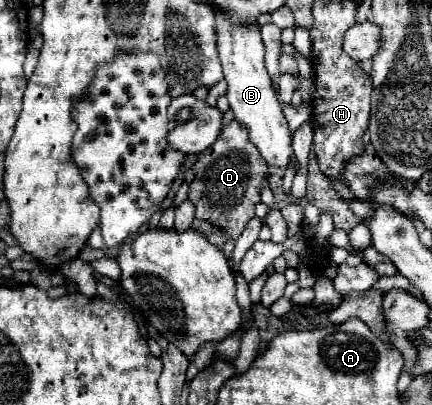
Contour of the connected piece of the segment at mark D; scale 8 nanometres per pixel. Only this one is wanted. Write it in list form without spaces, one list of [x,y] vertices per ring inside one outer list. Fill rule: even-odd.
[[[238,121],[228,123],[222,129],[222,139],[196,157],[198,159],[192,165],[194,181],[188,189],[188,199],[196,207],[196,219],[220,227],[230,239],[238,239],[248,221],[256,217],[254,209],[260,203],[260,191],[270,177],[266,161],[248,139],[248,129]]]

